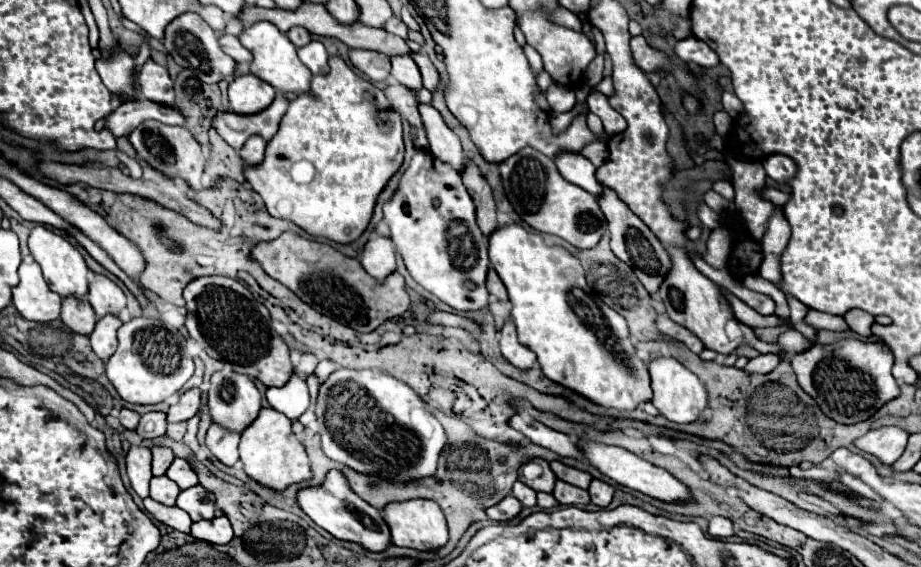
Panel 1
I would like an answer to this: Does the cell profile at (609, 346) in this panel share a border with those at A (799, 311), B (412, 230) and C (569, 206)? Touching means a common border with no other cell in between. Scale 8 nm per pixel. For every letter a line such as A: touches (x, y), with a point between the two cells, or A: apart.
A: apart
B: touches (487, 252)
C: touches (543, 232)

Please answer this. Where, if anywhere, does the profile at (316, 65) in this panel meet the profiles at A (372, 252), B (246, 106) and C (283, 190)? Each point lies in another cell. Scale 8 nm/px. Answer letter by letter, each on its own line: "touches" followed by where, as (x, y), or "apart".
A: apart
B: apart
C: touches (328, 70)

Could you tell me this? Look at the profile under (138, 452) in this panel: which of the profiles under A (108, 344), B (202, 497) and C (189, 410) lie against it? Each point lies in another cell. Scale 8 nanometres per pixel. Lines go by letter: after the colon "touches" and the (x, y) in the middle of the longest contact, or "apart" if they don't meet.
A: apart
B: apart
C: apart

